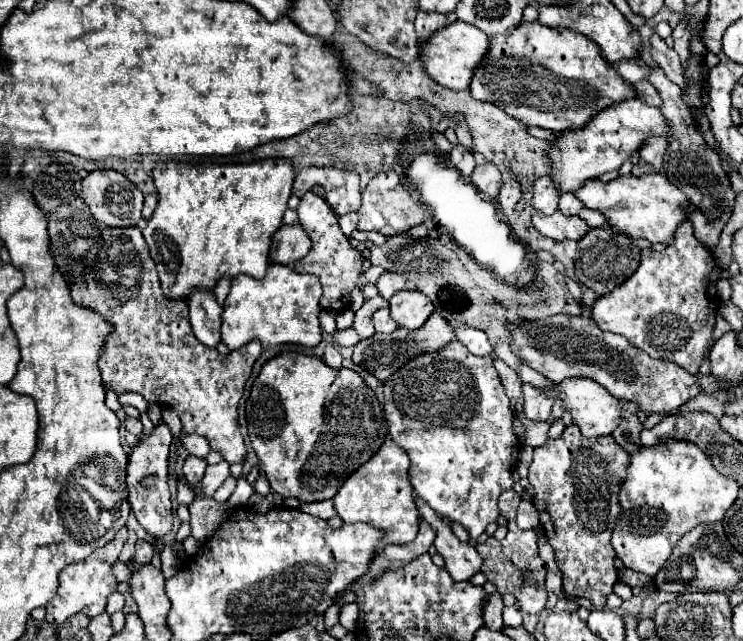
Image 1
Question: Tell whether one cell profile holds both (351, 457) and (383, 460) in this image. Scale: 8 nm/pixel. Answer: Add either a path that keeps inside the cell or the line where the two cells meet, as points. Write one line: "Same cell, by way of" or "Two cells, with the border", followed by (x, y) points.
Two cells, with the border (342, 483), (345, 483), (346, 479), (350, 478), (350, 475), (353, 475), (354, 471), (357, 471), (364, 461), (370, 460), (388, 437)

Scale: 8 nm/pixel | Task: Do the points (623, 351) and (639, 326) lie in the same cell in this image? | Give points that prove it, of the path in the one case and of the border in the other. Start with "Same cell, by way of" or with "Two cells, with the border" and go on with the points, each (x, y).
Two cells, with the border (593, 319), (602, 331), (623, 335), (634, 347), (637, 347), (640, 351), (645, 351), (650, 357), (671, 361), (679, 366)

